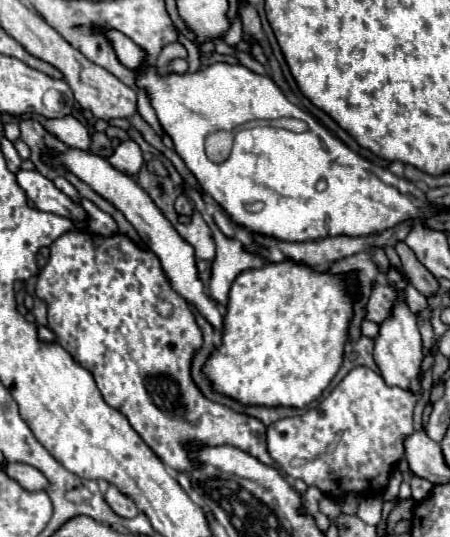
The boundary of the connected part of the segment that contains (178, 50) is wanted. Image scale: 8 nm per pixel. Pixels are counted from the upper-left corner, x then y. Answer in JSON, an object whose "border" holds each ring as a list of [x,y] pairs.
{"border":[[[178,42],[168,44],[159,55],[159,61],[156,62],[156,66],[160,72],[164,71],[168,63],[176,58],[186,58],[187,51],[183,45]]]}

